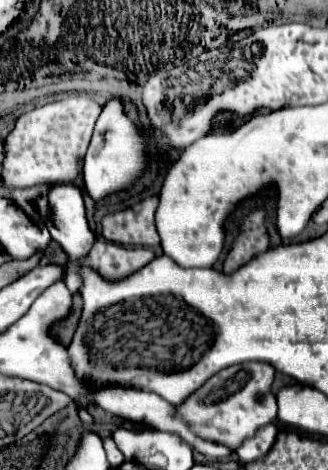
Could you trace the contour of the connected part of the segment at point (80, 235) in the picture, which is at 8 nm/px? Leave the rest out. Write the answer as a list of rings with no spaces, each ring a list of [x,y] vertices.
[[[59,184],[49,190],[49,216],[45,224],[51,238],[67,252],[69,260],[83,258],[95,242],[95,234],[87,226],[85,204],[77,186]]]

